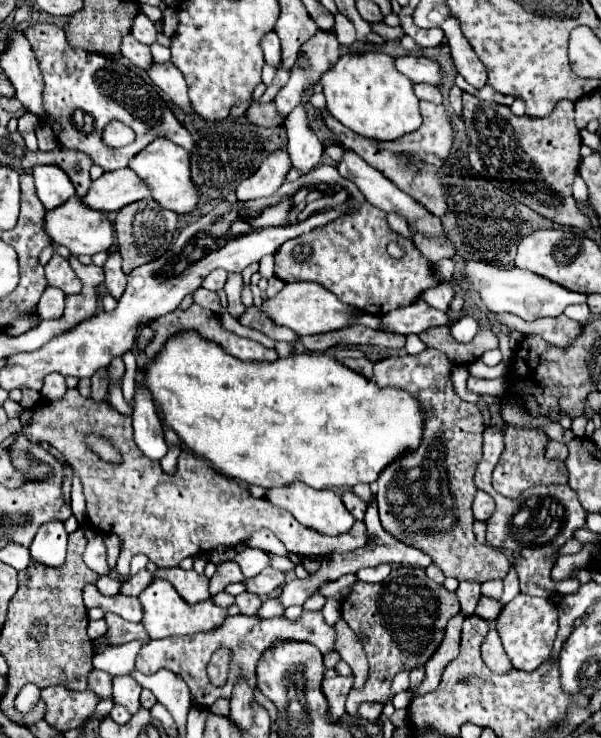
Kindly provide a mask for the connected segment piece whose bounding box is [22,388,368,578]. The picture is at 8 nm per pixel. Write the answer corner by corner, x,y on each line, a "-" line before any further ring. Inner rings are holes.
76,388
68,390
62,400
44,400
44,404
36,404
32,408
32,424
24,426
22,432
32,442
46,440
60,450
78,472
84,486
88,522
98,532
118,534
122,540
122,552
116,566
122,578
128,578
134,554
146,554
158,568
174,568
186,556
206,554
218,546
236,546
260,528
272,530
288,552
298,552
302,556
352,552
368,542
366,526
362,522
354,522
350,532
342,536
322,536
302,526
284,508
270,504
266,498
254,498
246,486
230,478
226,498
226,480
220,480
222,474
188,450
180,454
176,474
166,474
160,468
160,462
146,460
146,456
138,452
131,416
120,414
108,402
82,398
-
90,432
106,436
122,452
124,462
106,464
88,450
88,446
82,444
82,438

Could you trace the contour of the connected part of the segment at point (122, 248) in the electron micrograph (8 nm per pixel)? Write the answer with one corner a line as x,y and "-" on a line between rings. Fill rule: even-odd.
144,198
140,202
134,202
126,208
122,208
116,216
116,240
118,240
118,252
122,256
122,270
126,274
132,272
132,268
138,268
142,264
148,264
150,260
162,256
174,240
178,216
166,208
160,208
154,200

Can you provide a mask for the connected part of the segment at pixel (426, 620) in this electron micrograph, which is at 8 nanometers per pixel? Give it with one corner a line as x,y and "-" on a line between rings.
396,566
396,568
392,568
390,576
382,584
358,582
354,586
354,590
348,594
348,598
342,602
342,618
348,622
348,626
352,628
352,632
362,638
370,670
368,670
366,684
362,688
352,688
350,690
348,700
346,700
346,712
352,718
358,718
356,710
358,710
358,706
362,702
382,702
384,704
388,700
388,690
390,690
392,678
400,670
414,670
418,666
424,666
432,658
432,654
436,652
436,648
440,646
448,620
452,616
456,616
458,612
460,612
460,602
458,602
456,594
448,592
444,586
432,582
424,574
422,568

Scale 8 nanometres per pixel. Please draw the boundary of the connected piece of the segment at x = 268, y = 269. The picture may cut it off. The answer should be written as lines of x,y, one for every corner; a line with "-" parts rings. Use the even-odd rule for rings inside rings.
265,255
259,261
259,274
262,274
264,278
272,278
274,276
274,256

